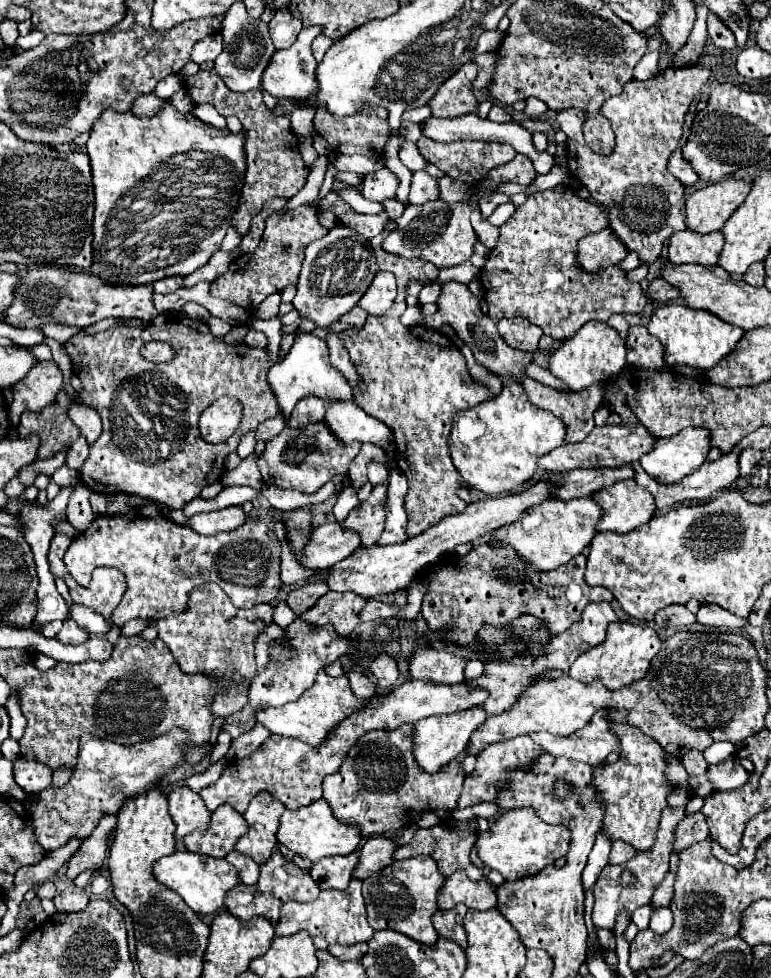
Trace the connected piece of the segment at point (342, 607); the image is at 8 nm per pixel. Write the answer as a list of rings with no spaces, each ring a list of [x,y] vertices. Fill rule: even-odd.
[[[327,592],[319,598],[319,602],[301,614],[303,620],[311,624],[333,624],[339,636],[349,636],[359,624],[357,614],[367,600],[355,596],[353,592]]]

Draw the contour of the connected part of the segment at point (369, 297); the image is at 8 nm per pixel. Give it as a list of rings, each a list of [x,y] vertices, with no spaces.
[[[377,272],[365,296],[359,300],[359,306],[371,316],[381,316],[391,308],[395,294],[397,294],[395,276],[391,272]]]

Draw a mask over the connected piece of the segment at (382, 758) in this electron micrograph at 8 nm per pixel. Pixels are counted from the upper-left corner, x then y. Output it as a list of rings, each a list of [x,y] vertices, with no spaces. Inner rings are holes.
[[[405,724],[395,730],[367,732],[363,740],[369,742],[353,746],[341,768],[323,780],[323,798],[329,802],[333,814],[339,822],[359,826],[363,838],[397,832],[425,812],[457,808],[465,780],[459,760],[451,760],[451,764],[435,776],[423,774],[411,752],[411,728],[413,724]],[[363,782],[367,782],[367,786],[363,786]]]

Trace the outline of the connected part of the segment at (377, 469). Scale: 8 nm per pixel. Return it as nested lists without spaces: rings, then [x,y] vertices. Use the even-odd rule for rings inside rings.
[[[371,464],[371,466],[369,466],[369,482],[371,482],[373,486],[381,484],[381,480],[385,482],[387,478],[389,478],[387,468],[383,468],[383,466],[379,466],[379,464]]]

